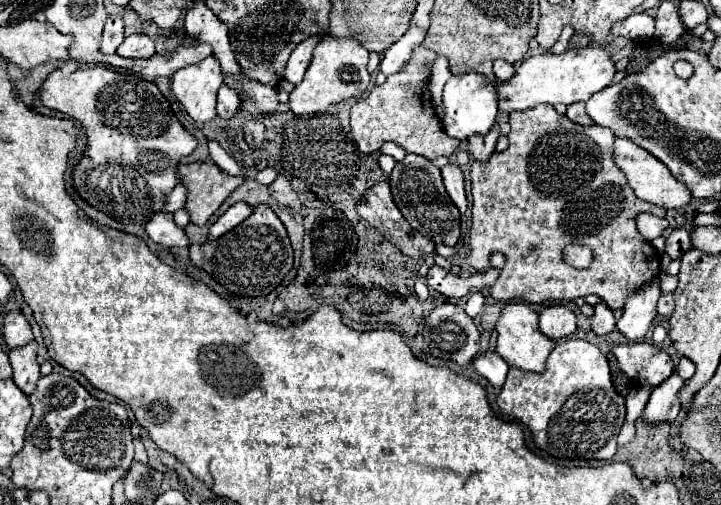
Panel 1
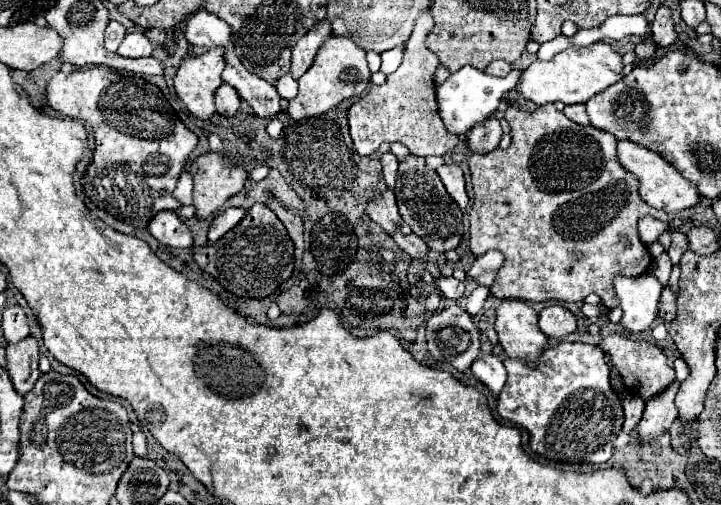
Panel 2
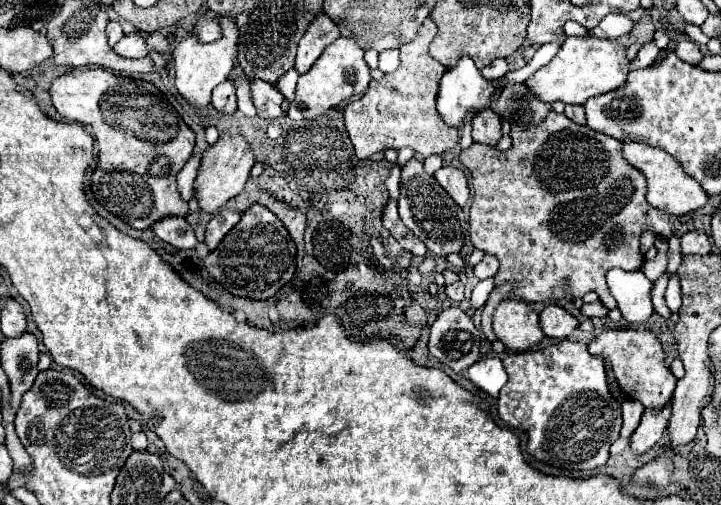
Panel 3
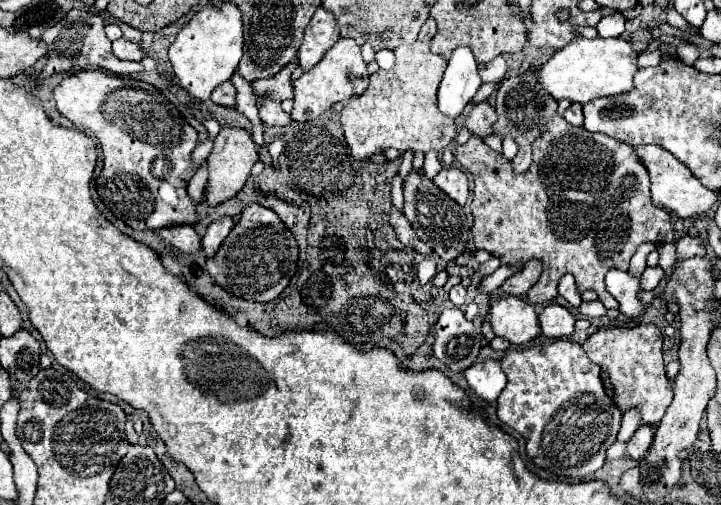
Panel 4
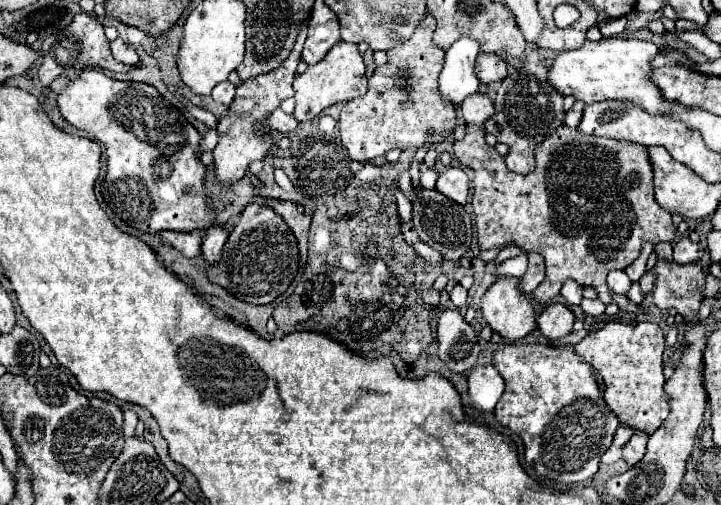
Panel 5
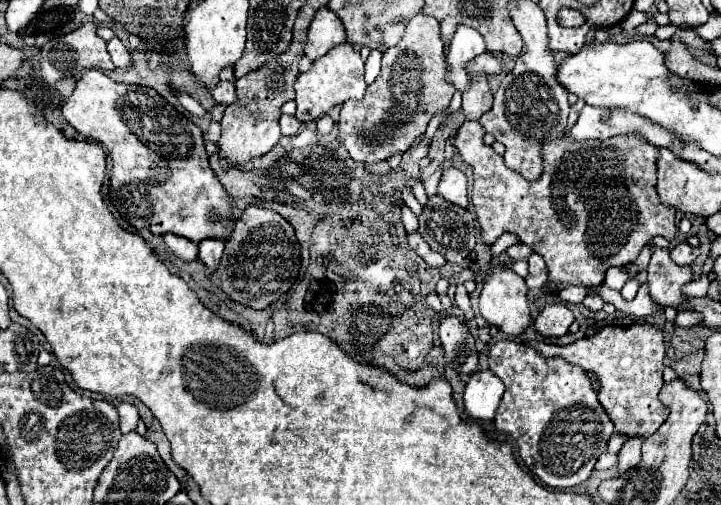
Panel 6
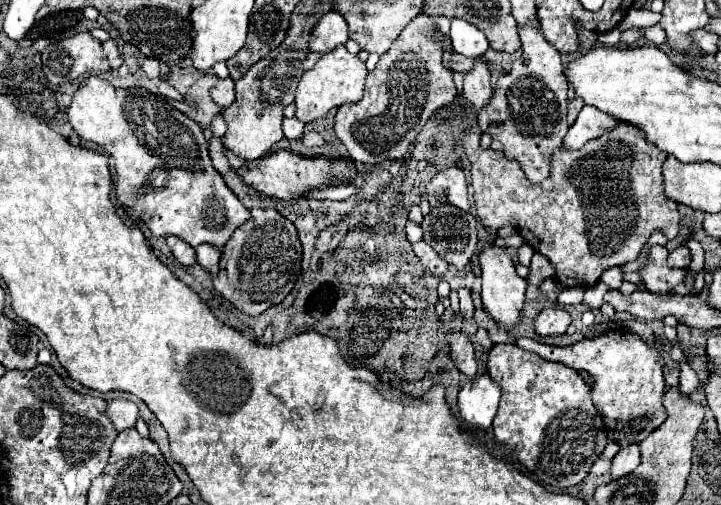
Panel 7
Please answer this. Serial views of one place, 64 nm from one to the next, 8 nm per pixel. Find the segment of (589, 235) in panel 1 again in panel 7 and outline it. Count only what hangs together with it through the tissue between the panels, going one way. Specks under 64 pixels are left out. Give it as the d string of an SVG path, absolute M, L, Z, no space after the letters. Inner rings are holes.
M620 120L620 124L612 128L612 132L606 132L604 136L588 142L580 150L554 150L550 176L540 184L532 184L518 164L512 164L512 160L504 158L502 150L482 150L478 144L480 134L480 128L466 130L464 150L468 154L468 160L472 162L470 174L474 186L474 204L478 216L482 218L482 224L490 232L498 232L508 224L516 226L520 236L554 264L556 278L562 286L594 286L606 268L634 262L656 228L662 230L670 240L678 234L678 204L664 196L662 166L668 154L650 144L644 132L634 124Z

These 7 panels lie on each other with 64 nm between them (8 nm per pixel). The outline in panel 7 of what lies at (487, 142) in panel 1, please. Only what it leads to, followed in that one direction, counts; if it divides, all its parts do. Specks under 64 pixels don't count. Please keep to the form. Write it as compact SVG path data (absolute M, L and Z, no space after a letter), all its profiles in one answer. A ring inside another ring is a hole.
M476 58L474 68L464 76L464 98L468 100L468 104L480 110L482 106L488 104L490 96L492 96L490 70L480 58Z

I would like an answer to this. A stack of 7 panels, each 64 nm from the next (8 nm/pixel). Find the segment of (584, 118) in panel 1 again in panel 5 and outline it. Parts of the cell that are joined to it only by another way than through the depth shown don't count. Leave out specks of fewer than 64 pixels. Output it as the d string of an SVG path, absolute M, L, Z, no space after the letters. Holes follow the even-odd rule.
M576 102L576 104L566 112L564 120L565 125L570 126L570 128L576 128L576 126L578 126L578 122L580 122L580 118L582 118L583 109L584 104Z

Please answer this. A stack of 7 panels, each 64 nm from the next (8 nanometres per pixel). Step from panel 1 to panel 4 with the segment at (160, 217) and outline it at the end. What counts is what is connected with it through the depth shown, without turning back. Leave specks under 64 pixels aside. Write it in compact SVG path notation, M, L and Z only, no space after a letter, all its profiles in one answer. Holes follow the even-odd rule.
M174 226L174 228L162 228L158 230L158 236L166 240L168 244L176 246L180 252L194 254L200 250L200 236L192 226Z

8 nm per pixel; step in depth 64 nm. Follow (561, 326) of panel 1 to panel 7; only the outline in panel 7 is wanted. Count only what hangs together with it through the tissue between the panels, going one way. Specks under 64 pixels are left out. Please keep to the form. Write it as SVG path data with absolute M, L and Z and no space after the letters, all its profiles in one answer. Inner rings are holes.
M544 308L536 320L534 320L534 326L536 326L536 332L540 336L552 336L552 334L564 334L566 328L570 326L572 318L566 310L562 308Z

